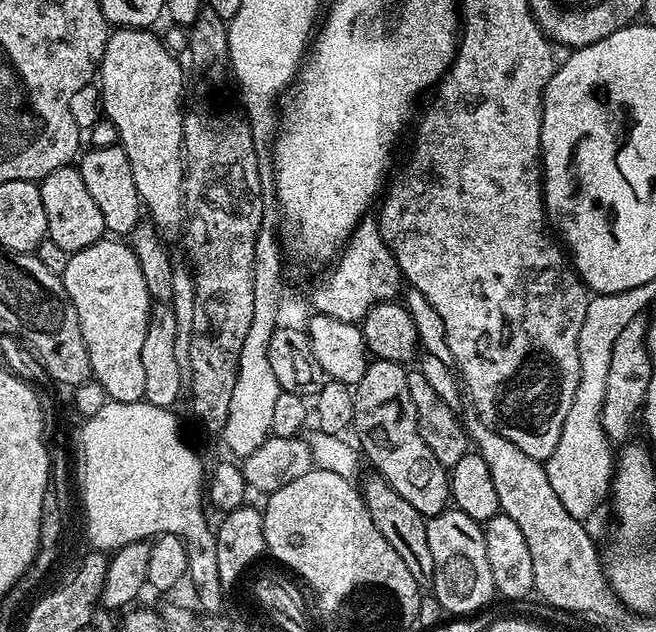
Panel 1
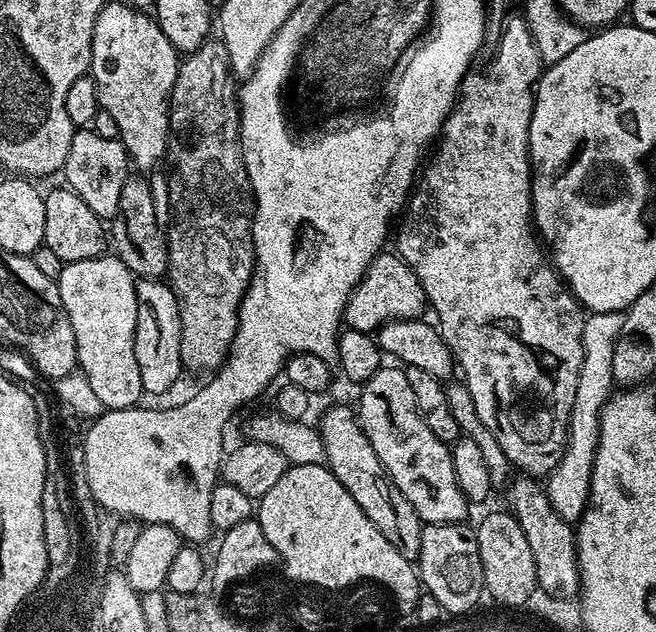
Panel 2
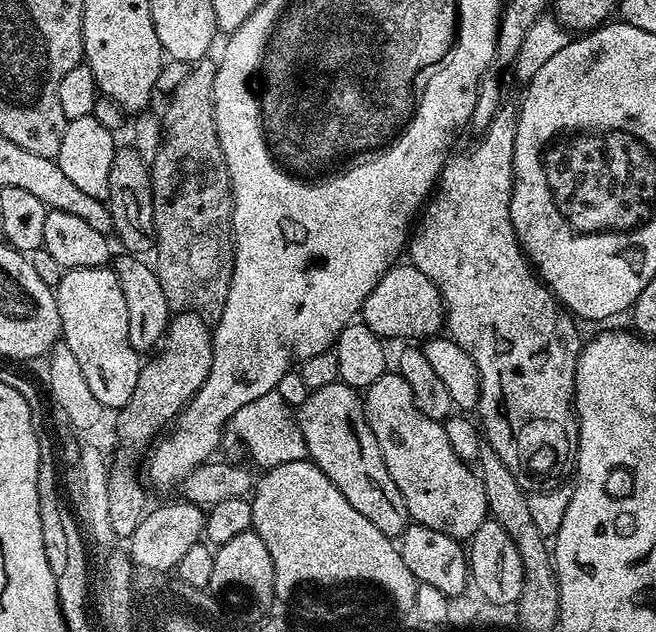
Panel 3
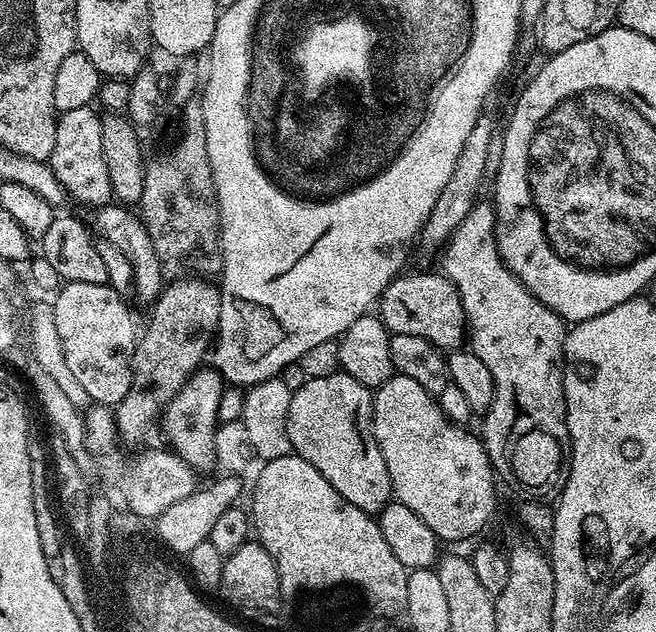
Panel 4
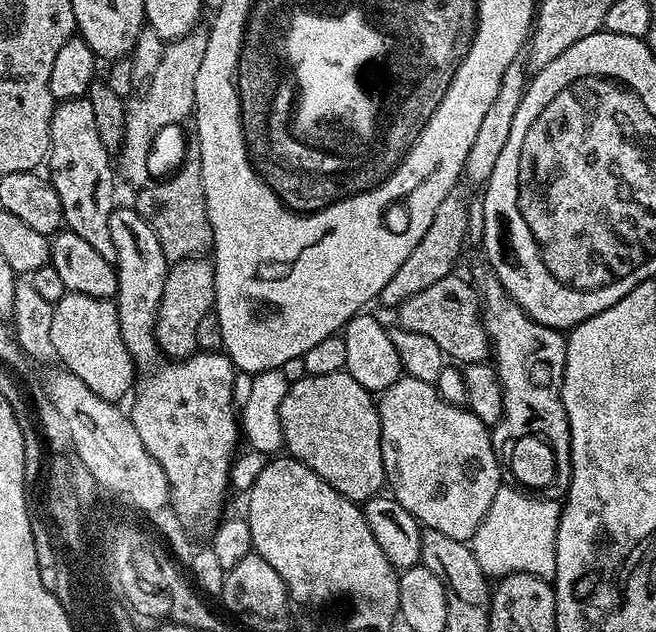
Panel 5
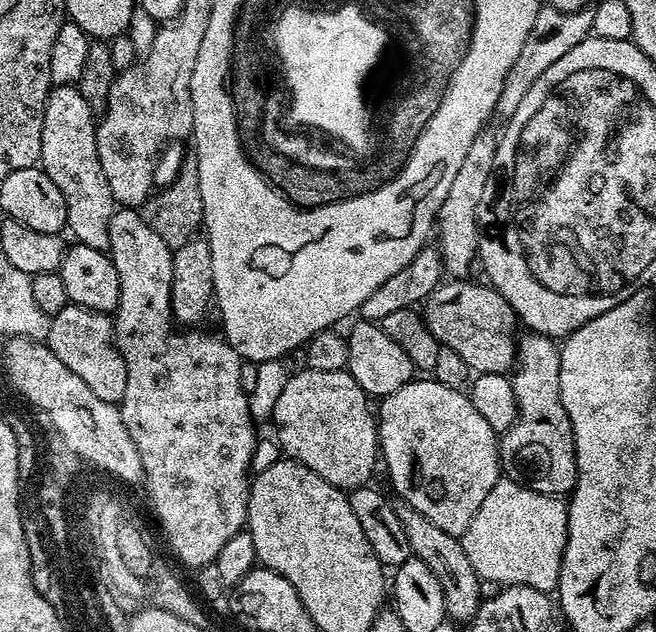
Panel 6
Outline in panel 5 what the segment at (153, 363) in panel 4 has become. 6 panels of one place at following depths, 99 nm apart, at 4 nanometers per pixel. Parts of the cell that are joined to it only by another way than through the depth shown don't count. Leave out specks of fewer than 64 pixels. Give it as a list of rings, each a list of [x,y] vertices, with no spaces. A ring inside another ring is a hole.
[[[191,256],[185,260],[177,260],[171,265],[166,274],[166,282],[162,286],[162,298],[156,311],[156,326],[154,329],[154,344],[161,348],[168,358],[183,358],[197,351],[196,335],[204,324],[204,319],[209,319],[216,302],[216,270],[213,261],[208,258]]]

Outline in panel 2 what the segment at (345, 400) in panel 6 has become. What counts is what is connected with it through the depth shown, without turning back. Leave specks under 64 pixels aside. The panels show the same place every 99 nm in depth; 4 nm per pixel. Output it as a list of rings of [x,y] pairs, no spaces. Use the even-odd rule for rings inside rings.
[[[328,408],[318,422],[318,429],[325,448],[326,466],[332,471],[334,478],[338,478],[342,486],[346,486],[350,498],[354,498],[354,502],[362,506],[362,514],[366,514],[366,518],[370,518],[370,522],[378,526],[382,538],[386,538],[386,542],[390,542],[390,546],[394,546],[394,550],[398,550],[402,558],[419,561],[424,524],[414,506],[406,502],[406,494],[402,494],[402,490],[394,486],[378,454],[374,454],[374,446],[370,446],[357,413],[348,408]]]

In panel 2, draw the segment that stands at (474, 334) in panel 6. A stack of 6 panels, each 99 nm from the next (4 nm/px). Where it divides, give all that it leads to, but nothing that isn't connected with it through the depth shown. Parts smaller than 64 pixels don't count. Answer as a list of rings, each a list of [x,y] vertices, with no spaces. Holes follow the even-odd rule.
[[[384,250],[379,256],[373,258],[370,266],[364,271],[364,277],[358,281],[355,290],[348,296],[348,301],[344,307],[343,323],[351,331],[375,333],[381,326],[387,324],[390,320],[414,320],[421,315],[420,311],[425,311],[426,301],[424,291],[414,274],[414,270],[405,260],[400,259],[395,251]]]

